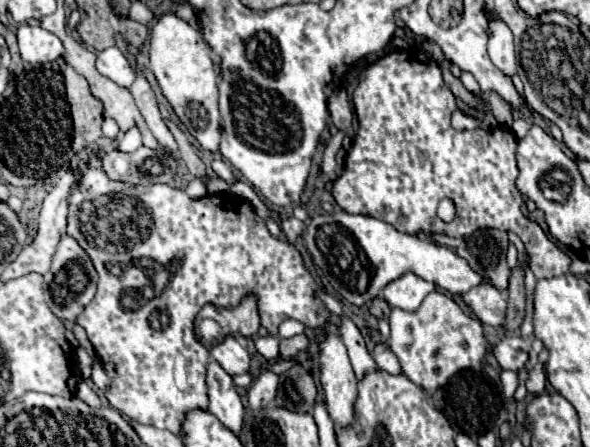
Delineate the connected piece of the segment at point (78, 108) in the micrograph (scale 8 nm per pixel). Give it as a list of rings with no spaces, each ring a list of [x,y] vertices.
[[[64,60],[54,62],[54,70],[58,70],[64,76],[66,100],[70,104],[70,114],[74,122],[72,148],[74,152],[80,152],[86,148],[92,136],[100,136],[102,102],[90,94],[86,78],[78,76],[78,72],[74,72],[68,64],[64,64]]]

